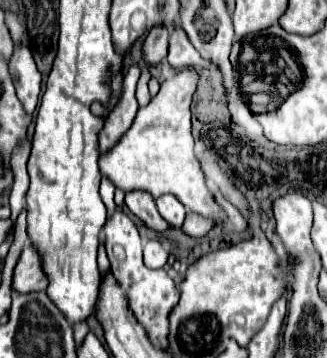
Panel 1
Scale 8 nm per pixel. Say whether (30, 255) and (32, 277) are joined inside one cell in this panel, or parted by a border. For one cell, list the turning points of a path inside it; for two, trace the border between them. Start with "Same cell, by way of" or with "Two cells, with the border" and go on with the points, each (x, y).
Same cell, by way of (36, 275)

